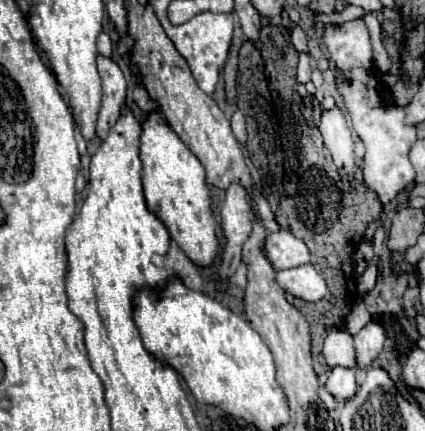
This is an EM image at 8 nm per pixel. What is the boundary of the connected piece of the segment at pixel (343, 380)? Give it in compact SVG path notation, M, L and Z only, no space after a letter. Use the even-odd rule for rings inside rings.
M332 368L324 386L336 400L348 400L356 394L356 380L352 368Z

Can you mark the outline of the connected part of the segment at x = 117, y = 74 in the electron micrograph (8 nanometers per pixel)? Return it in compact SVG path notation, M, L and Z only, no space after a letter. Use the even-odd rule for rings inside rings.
M100 54L96 62L102 78L102 108L98 114L96 134L98 138L106 138L110 126L114 126L120 116L120 106L126 100L126 80L120 66L112 58Z

